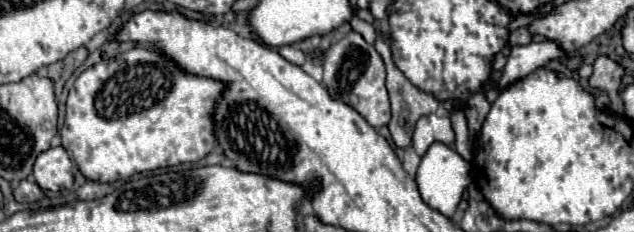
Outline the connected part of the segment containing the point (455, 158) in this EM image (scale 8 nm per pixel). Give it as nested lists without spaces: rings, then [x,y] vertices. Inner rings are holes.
[[[433,142],[427,148],[427,152],[421,156],[421,164],[419,164],[417,176],[415,176],[425,204],[431,206],[433,210],[439,210],[445,216],[453,216],[463,190],[473,182],[472,167],[471,162],[461,158],[461,154],[455,148],[441,144],[441,142]]]

